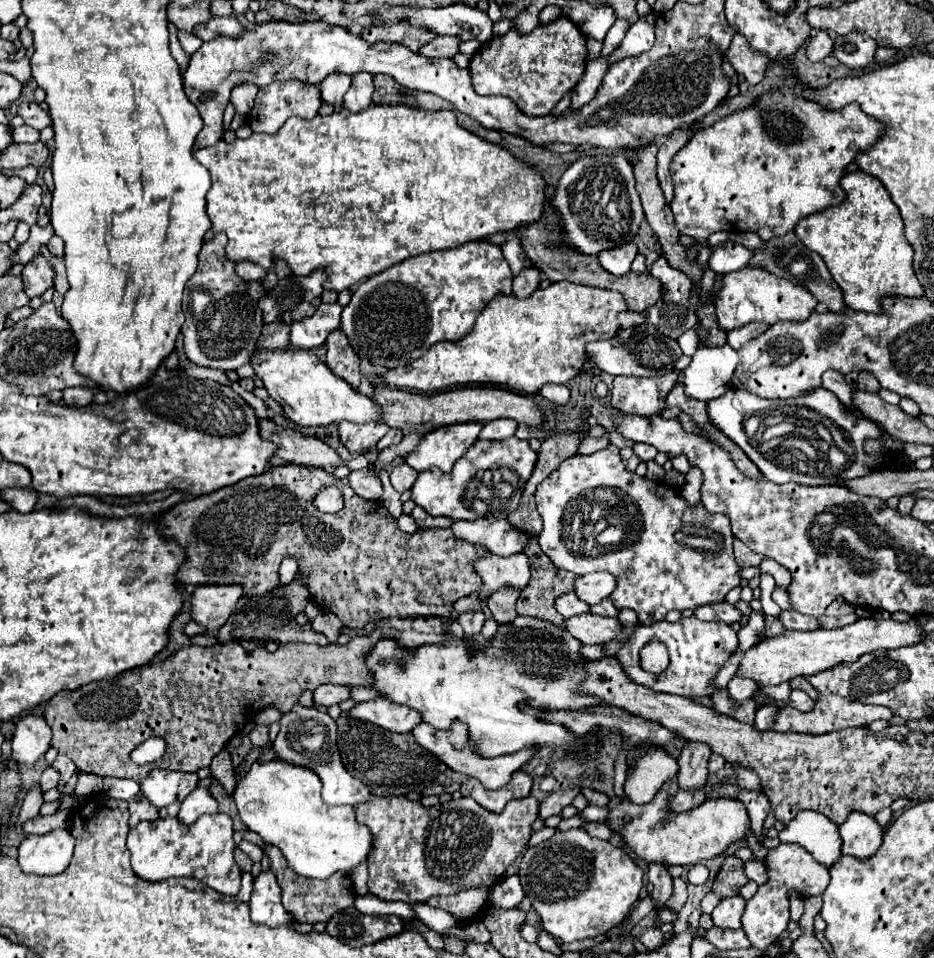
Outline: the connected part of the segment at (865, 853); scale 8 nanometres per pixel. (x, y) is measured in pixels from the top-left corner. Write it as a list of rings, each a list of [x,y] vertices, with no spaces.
[[[851,812],[839,826],[839,834],[843,838],[843,854],[851,854],[861,860],[869,858],[883,840],[883,828],[875,818],[863,812]]]

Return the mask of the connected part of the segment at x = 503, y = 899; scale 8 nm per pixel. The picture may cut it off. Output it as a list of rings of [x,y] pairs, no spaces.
[[[507,876],[505,880],[501,880],[489,894],[489,904],[497,906],[497,908],[513,908],[519,906],[523,900],[523,890],[519,884],[519,876]]]

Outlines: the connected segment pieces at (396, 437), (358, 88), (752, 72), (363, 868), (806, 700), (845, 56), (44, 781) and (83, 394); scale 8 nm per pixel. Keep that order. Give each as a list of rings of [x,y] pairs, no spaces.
[[[391,428],[391,430],[377,442],[377,450],[381,452],[381,450],[393,446],[393,444],[399,444],[399,442],[401,442],[401,432],[397,432],[395,428]]]
[[[361,72],[353,76],[353,84],[345,94],[345,108],[351,112],[361,112],[371,106],[371,96],[375,92],[373,76],[369,72]]]
[[[741,34],[733,36],[731,46],[725,52],[721,52],[721,56],[727,58],[731,62],[731,66],[735,68],[735,72],[741,74],[751,86],[755,86],[763,80],[767,64],[769,64],[769,58],[765,54],[753,52]]]
[[[367,864],[357,866],[357,868],[351,872],[351,880],[353,880],[355,892],[357,892],[359,896],[367,896],[367,894],[369,894],[369,890],[367,890]]]
[[[793,690],[793,692],[791,692],[791,706],[797,708],[797,710],[801,710],[801,712],[809,712],[809,710],[813,710],[815,700],[811,700],[805,692]]]
[[[845,34],[835,36],[835,50],[833,54],[851,70],[863,70],[863,68],[877,68],[875,50],[877,44],[873,38],[865,34]]]
[[[47,768],[47,770],[41,774],[39,786],[41,786],[43,792],[47,792],[47,790],[51,790],[51,788],[57,786],[57,772],[55,772],[55,768]]]
[[[69,388],[69,390],[63,390],[63,402],[67,406],[89,406],[93,402],[93,390],[91,388]]]

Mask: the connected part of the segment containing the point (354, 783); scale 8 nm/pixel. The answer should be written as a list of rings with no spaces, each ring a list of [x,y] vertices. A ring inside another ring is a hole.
[[[295,704],[281,718],[279,726],[281,726],[281,730],[279,730],[279,736],[275,738],[275,746],[273,746],[277,756],[289,764],[313,770],[323,782],[323,800],[327,804],[357,806],[357,804],[369,802],[369,790],[365,788],[365,784],[361,780],[349,776],[349,772],[341,764],[341,756],[337,752],[337,724],[327,712]]]

